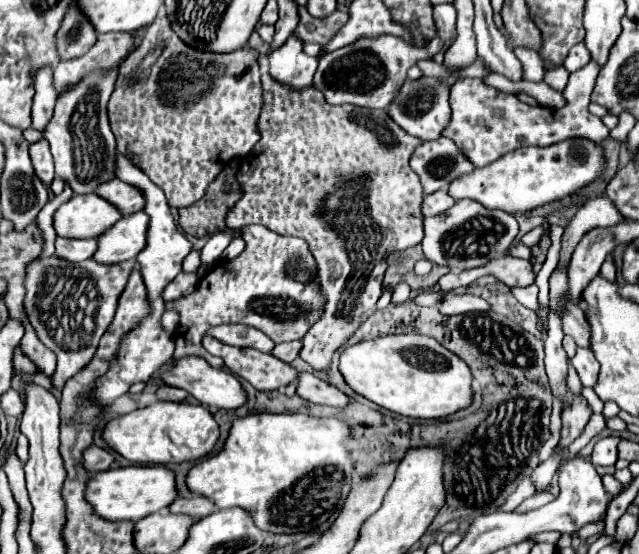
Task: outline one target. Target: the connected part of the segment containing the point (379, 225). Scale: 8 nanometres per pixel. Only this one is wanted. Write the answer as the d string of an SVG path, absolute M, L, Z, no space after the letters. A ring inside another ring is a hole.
M262 74L262 86L264 106L258 120L260 142L256 142L256 148L240 162L236 178L244 194L226 214L226 228L262 224L276 234L300 236L308 242L318 262L318 282L324 290L326 304L322 318L304 336L300 356L314 370L326 370L334 350L358 330L364 316L376 306L382 292L386 258L392 252L422 242L420 204L424 192L418 176L408 166L420 140L398 128L384 110L326 104L324 96L314 86L304 88L304 92L294 92L272 80L270 74ZM352 256L360 256L362 264L352 264Z

